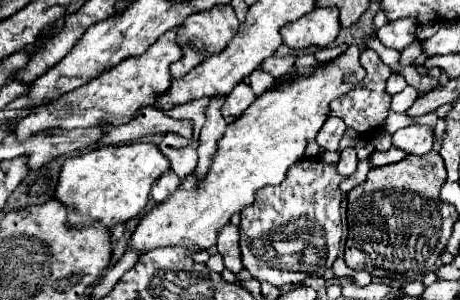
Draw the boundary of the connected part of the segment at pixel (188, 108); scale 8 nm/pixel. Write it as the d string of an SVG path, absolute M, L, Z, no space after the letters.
M210 98L190 100L190 102L186 102L186 104L172 106L170 110L166 110L166 114L172 116L172 118L178 118L178 120L182 120L182 118L192 120L192 122L194 122L194 132L198 134L200 128L202 128L202 124L204 124L204 116L202 116L202 112L206 110L206 104L208 104L208 102L210 102Z

